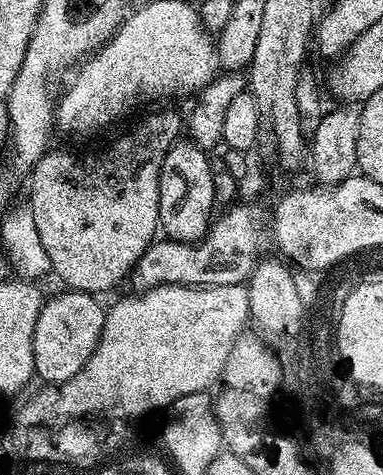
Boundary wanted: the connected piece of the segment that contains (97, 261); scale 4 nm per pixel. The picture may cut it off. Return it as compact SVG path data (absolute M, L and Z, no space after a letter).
M163 109L160 113L151 113L140 125L132 127L128 133L123 133L104 153L66 153L63 149L52 148L43 154L43 158L35 164L35 168L29 174L31 180L31 198L29 204L33 211L33 223L37 223L37 235L41 235L41 244L45 247L45 255L49 255L51 273L59 276L64 281L66 288L80 293L92 295L103 295L106 289L111 289L119 280L126 278L131 270L135 268L137 259L156 240L159 229L159 172L161 163L169 151L169 147L180 140L181 117L178 117L171 109Z

